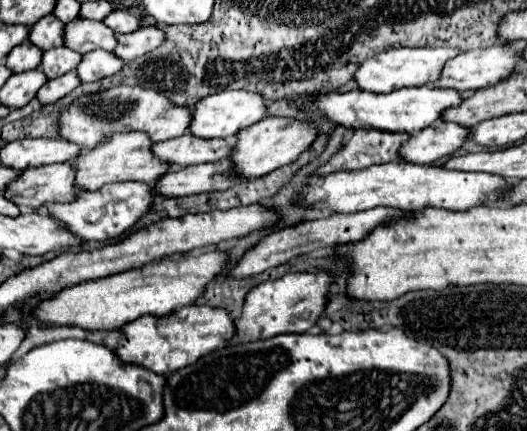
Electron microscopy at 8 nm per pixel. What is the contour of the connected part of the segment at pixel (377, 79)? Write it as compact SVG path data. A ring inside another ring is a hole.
M400 47L400 49L390 49L390 51L380 53L378 57L366 59L358 67L354 79L358 81L360 89L372 91L372 93L390 93L390 91L402 89L402 87L432 85L440 77L440 71L442 71L444 63L454 59L460 53L462 51L456 49L456 47L416 47L416 49Z

